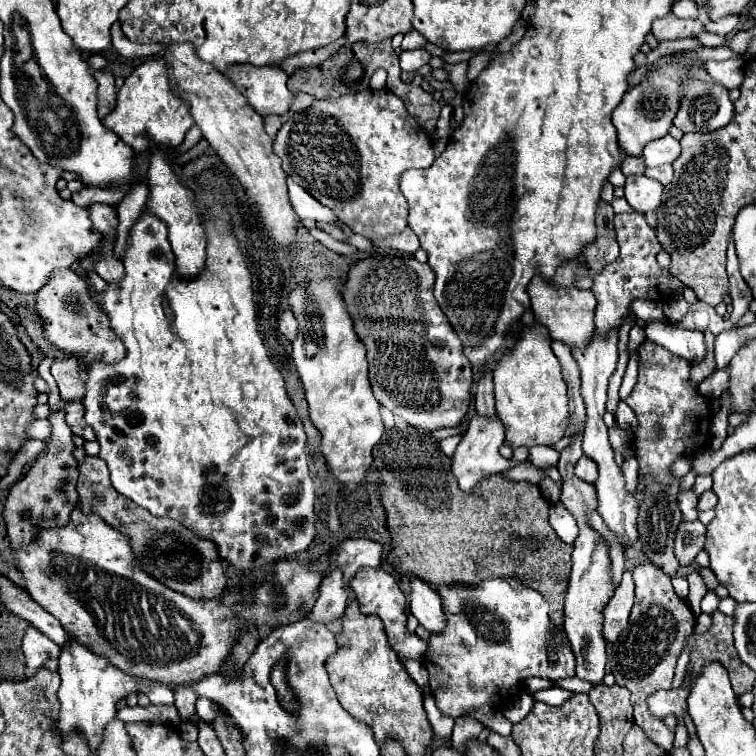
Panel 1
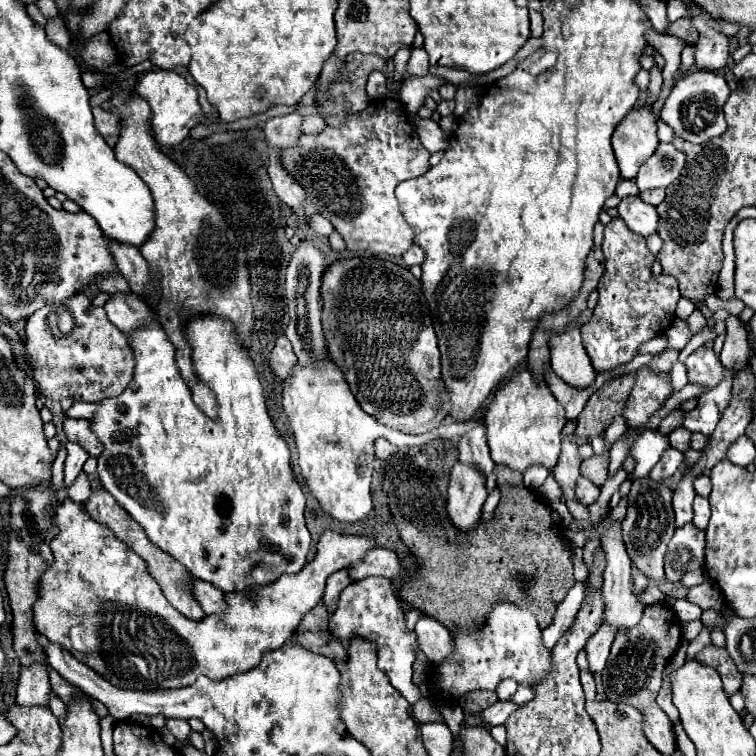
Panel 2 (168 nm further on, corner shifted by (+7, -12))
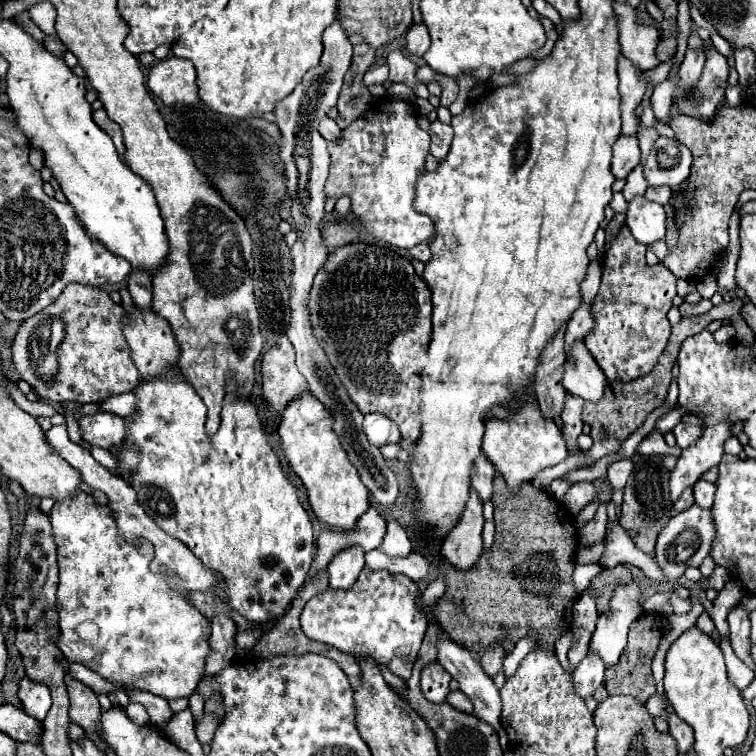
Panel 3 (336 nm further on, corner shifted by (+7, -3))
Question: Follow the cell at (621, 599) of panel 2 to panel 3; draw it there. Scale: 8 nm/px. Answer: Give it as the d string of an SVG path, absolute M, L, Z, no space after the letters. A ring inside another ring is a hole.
M620 585L610 601L610 609L598 617L596 631L590 639L590 653L598 655L606 667L618 663L620 653L626 647L626 635L630 625L640 617L640 585Z

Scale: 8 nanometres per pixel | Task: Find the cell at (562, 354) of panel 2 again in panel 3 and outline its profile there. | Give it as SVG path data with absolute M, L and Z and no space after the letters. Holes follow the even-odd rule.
M580 341L570 351L570 357L564 365L562 383L568 393L578 395L586 401L600 401L604 395L604 373L600 371L600 367L596 367L596 363L592 363L588 349Z

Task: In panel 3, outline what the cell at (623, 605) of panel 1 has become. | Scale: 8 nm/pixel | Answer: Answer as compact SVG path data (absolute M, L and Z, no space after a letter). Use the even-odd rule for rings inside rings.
M588 655L580 661L580 665L572 671L572 685L578 697L588 699L594 691L604 683L604 663L600 659L588 659Z

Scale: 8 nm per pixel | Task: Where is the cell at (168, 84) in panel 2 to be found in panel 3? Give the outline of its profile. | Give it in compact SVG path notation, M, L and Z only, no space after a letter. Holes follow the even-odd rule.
M176 55L158 61L148 75L150 91L164 101L164 105L198 103L196 71L192 61Z

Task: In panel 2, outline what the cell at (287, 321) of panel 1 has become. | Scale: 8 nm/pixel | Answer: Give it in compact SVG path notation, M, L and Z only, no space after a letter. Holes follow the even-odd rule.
M278 336L272 356L270 356L272 372L276 374L278 380L284 380L288 376L288 372L294 368L294 364L296 364L296 354L292 350L290 340L286 336Z

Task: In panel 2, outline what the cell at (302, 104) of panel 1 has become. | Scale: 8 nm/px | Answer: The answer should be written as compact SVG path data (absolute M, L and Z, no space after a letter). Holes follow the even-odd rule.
M310 114L310 116L304 116L302 120L302 132L304 134L312 134L312 132L320 132L320 128L324 128L324 120L320 114Z

